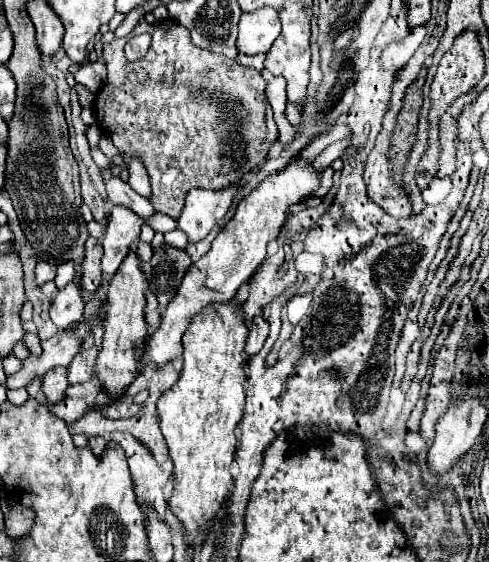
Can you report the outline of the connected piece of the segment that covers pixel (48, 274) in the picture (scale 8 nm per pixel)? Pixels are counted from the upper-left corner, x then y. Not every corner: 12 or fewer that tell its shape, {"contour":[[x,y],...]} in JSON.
{"contour":[[38,262],[36,284],[56,278],[56,268],[48,262]]}

